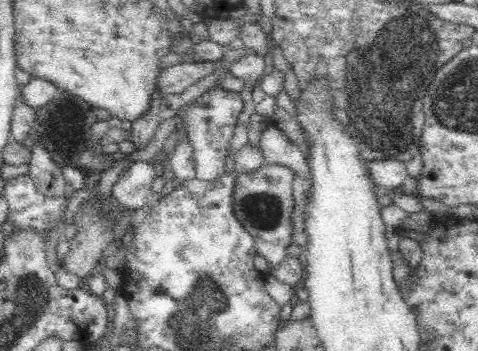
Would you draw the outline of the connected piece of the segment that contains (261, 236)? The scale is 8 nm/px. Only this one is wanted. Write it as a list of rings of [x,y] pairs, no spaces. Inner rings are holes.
[[[264,164],[250,173],[237,175],[232,188],[231,207],[239,223],[254,237],[257,254],[266,258],[268,268],[276,268],[284,260],[286,247],[291,244],[289,214],[293,205],[295,172],[287,166]]]

